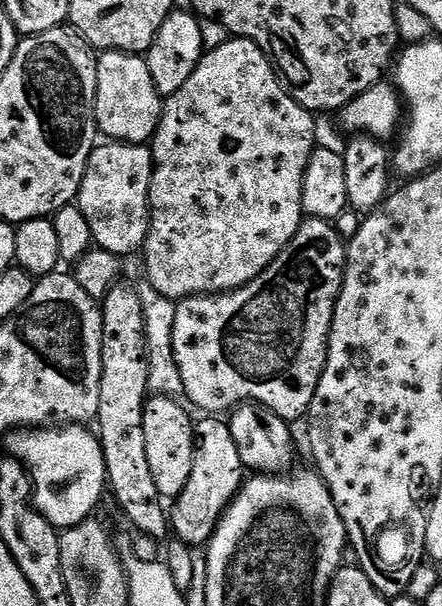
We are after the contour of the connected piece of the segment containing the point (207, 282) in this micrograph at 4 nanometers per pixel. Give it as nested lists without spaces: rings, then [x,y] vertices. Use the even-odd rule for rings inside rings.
[[[235,36],[229,37],[228,42],[222,44],[221,47],[214,48],[207,51],[204,57],[201,58],[198,68],[194,72],[194,76],[190,76],[190,80],[186,80],[186,84],[182,84],[182,88],[178,88],[178,92],[167,95],[166,101],[162,106],[162,113],[160,115],[160,127],[156,130],[156,136],[150,143],[152,151],[152,183],[150,184],[150,196],[148,197],[148,204],[150,207],[150,225],[148,227],[148,239],[144,241],[142,247],[142,255],[144,254],[144,266],[148,269],[148,282],[161,294],[164,298],[176,298],[175,300],[183,300],[186,298],[195,298],[197,296],[211,296],[214,294],[227,294],[230,290],[237,290],[239,286],[245,286],[248,282],[254,281],[268,266],[271,266],[272,261],[277,258],[283,250],[288,247],[290,240],[294,240],[294,236],[300,231],[301,226],[306,221],[304,212],[304,204],[302,202],[302,188],[304,187],[304,173],[310,164],[310,156],[312,151],[317,149],[318,142],[316,142],[316,122],[313,111],[302,108],[294,101],[284,89],[283,82],[276,76],[275,70],[272,69],[272,64],[263,50],[258,48],[258,44],[254,44],[245,38],[238,38]]]

